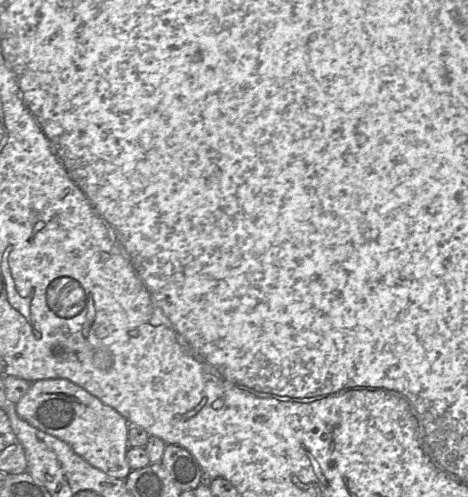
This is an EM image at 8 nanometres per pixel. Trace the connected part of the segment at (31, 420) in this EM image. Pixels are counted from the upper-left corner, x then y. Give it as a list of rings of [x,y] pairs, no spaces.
[[[66,379],[33,382],[16,404],[17,414],[30,425],[66,442],[93,467],[107,475],[126,479],[132,470],[127,462],[128,421],[112,407]]]

